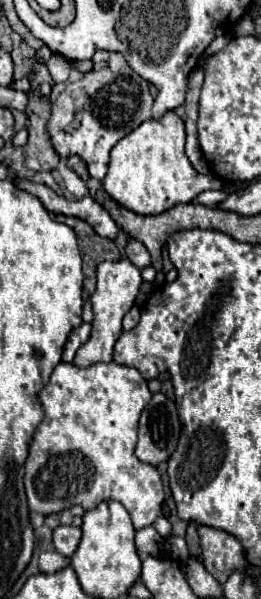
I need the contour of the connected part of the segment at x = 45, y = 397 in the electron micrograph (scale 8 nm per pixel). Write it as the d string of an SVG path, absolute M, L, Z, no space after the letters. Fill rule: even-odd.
M60 362L52 372L50 382L38 394L38 400L44 410L44 420L38 424L28 444L28 460L24 464L24 486L30 510L50 516L68 510L76 504L80 504L84 510L92 510L100 502L116 500L128 510L136 530L150 526L160 516L164 488L158 470L140 462L134 456L138 418L150 398L152 392L148 390L146 380L132 366L118 366L116 362L98 362L88 368L78 368L74 364Z

